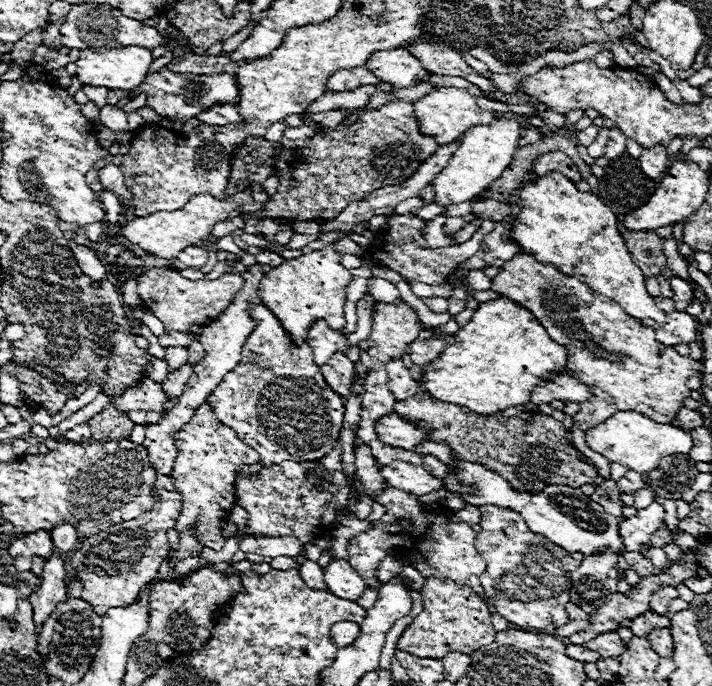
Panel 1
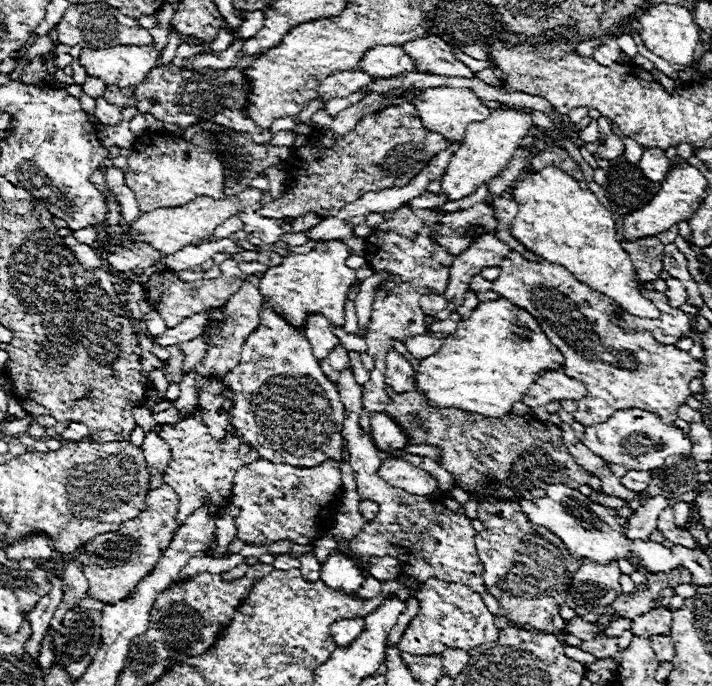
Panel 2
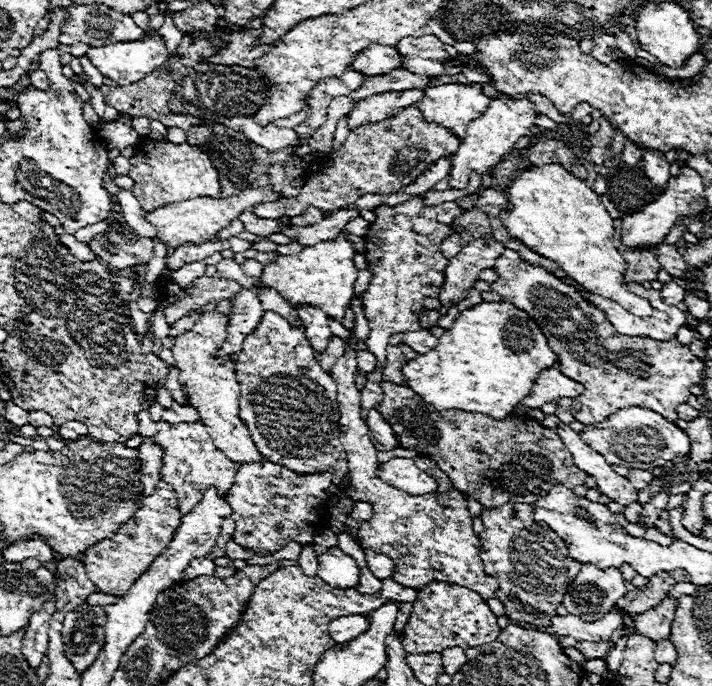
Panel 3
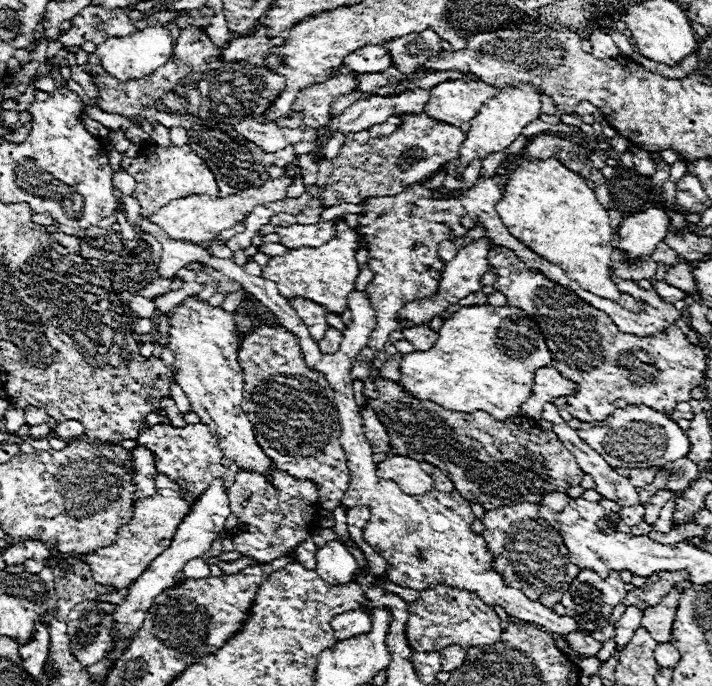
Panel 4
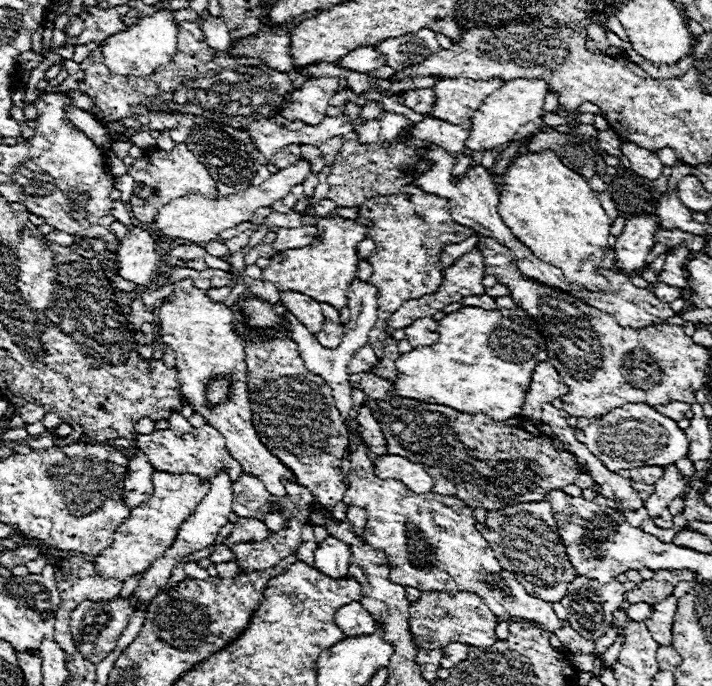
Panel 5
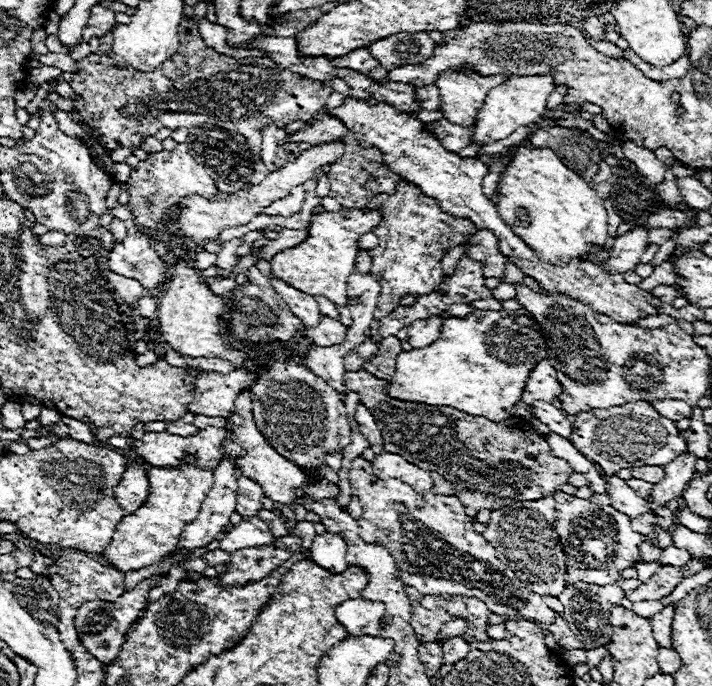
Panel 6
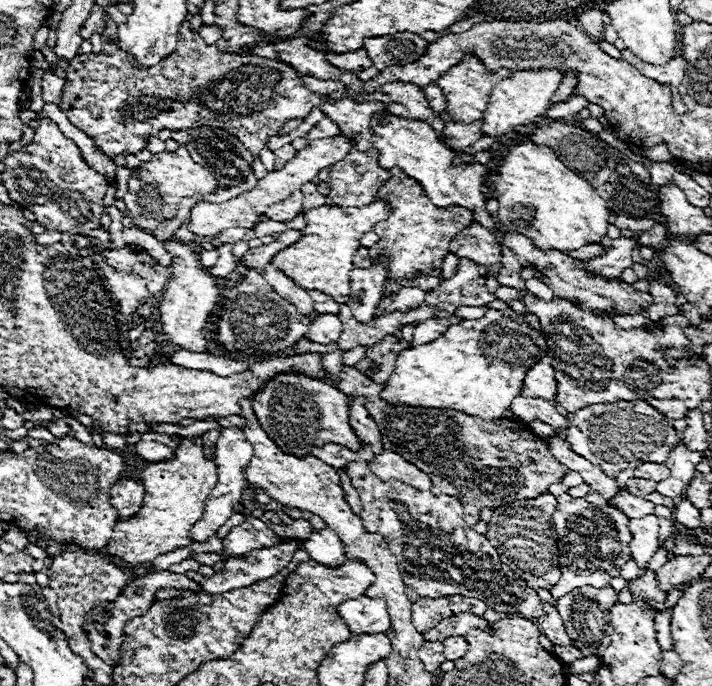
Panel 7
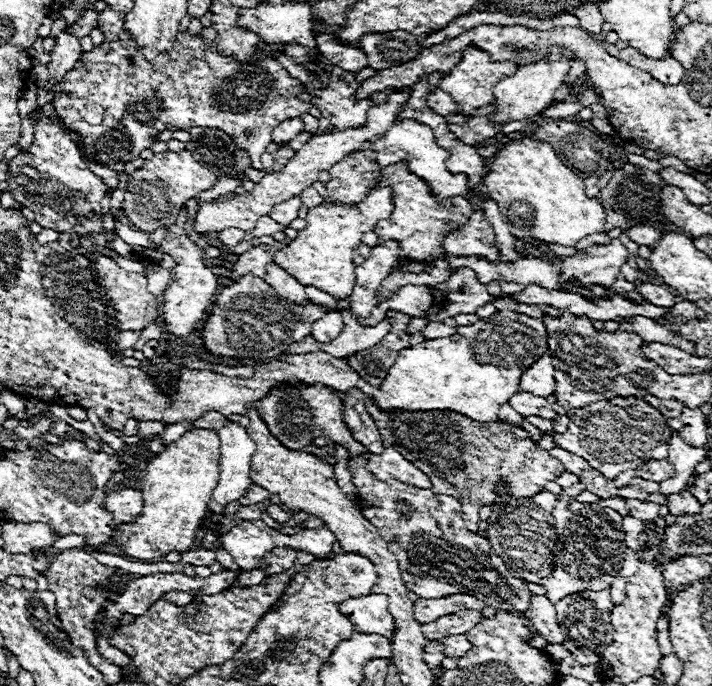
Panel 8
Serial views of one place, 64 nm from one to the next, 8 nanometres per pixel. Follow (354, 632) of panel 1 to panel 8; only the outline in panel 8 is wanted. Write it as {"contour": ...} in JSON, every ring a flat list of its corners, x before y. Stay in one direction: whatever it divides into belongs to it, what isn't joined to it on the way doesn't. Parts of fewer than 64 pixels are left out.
{"contour":[[384,594,348,598,340,604,340,612,354,624,356,632,382,634,386,638,394,634,394,618,388,612,388,598]]}

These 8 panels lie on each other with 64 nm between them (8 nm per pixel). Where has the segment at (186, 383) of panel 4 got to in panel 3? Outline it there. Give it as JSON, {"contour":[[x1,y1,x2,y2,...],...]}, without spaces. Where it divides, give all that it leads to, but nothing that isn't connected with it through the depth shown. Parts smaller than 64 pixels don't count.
{"contour":[[206,312,204,318,184,336,174,338,174,360,180,368,180,382,188,386,190,392,190,404,198,410,202,424,206,424,206,430,210,432,210,438,214,440,216,448,222,448,230,460,238,464,248,462,264,462,264,456,256,450,254,442,250,440,250,434,246,432,246,426,238,418,238,398,240,398,240,386,234,376,234,364,220,366,214,358,220,344,226,340,226,324,228,318,220,316,216,312]]}

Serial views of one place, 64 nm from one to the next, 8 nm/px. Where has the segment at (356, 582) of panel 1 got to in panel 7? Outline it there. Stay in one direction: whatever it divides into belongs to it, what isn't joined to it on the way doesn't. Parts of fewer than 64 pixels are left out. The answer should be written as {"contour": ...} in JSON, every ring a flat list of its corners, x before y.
{"contour":[[330,528,314,530,306,542,300,542,300,546,312,560,318,560,320,564,336,568,344,562,344,544]]}

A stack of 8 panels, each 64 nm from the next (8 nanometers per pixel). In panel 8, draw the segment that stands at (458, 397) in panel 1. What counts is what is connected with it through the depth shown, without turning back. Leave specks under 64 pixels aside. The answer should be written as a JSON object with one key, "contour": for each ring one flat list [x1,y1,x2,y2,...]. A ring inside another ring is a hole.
{"contour":[[494,312,488,318,482,318,468,326,458,326,456,332,448,338,436,338,420,342,412,348,400,350,394,366,390,368,386,380,380,384,374,394,374,402,382,410,454,410,478,422,496,422,498,408,506,404,516,392,522,378,522,372,534,364,540,356,548,352,548,334,538,318,530,318,518,312],[522,322,536,322,536,330]]}

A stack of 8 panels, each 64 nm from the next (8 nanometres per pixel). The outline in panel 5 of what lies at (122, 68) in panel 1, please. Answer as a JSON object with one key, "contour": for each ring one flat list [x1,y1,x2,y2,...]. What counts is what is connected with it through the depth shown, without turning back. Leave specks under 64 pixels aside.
{"contour":[[162,10,148,18,138,18,136,24,128,26,126,32,118,32,106,40,102,46,104,64,110,72,120,76,148,76,158,66,164,66,176,54,176,34,178,24,172,20,172,12]]}

